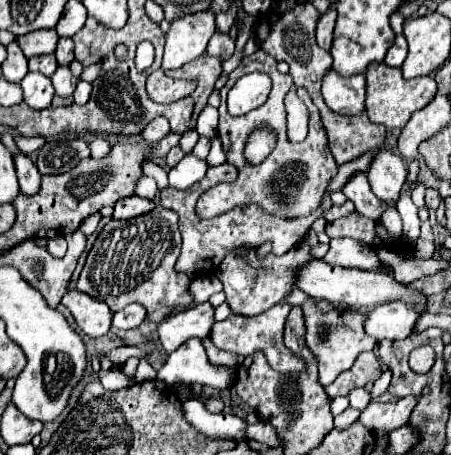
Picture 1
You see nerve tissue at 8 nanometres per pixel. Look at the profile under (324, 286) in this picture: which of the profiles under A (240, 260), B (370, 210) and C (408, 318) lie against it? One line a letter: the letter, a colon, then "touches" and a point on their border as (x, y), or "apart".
A: touches (298, 271)
B: apart
C: touches (402, 302)

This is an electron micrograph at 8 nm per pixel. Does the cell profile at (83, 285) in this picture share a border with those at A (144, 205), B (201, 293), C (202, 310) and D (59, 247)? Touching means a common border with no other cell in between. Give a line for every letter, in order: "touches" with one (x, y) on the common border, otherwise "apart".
A: touches (134, 216)
B: touches (188, 293)
C: touches (173, 313)
D: apart

